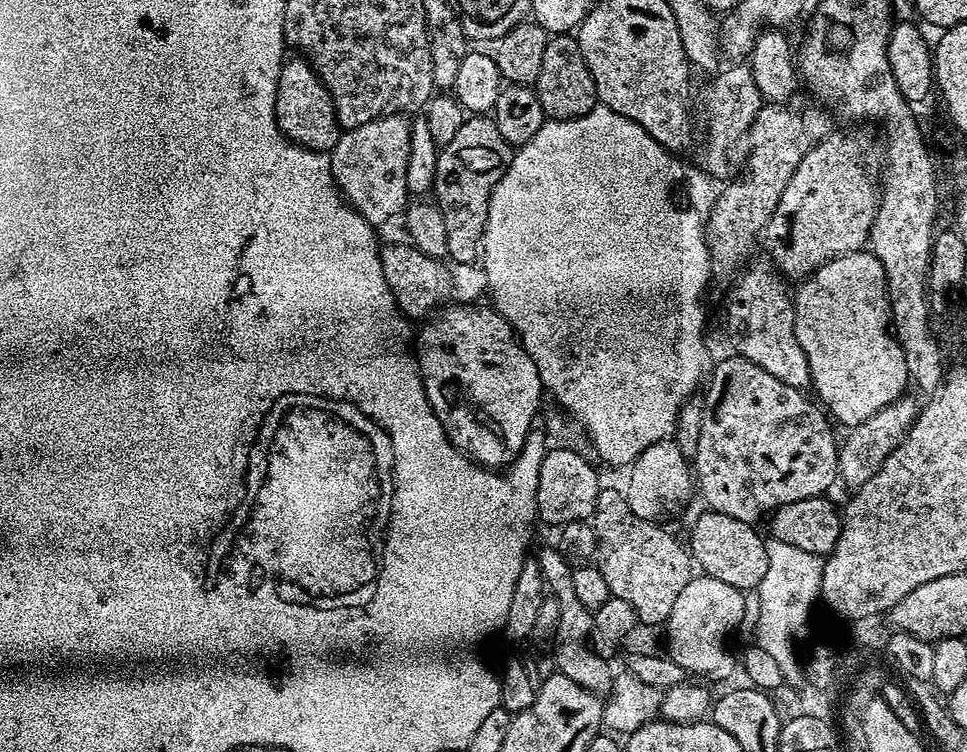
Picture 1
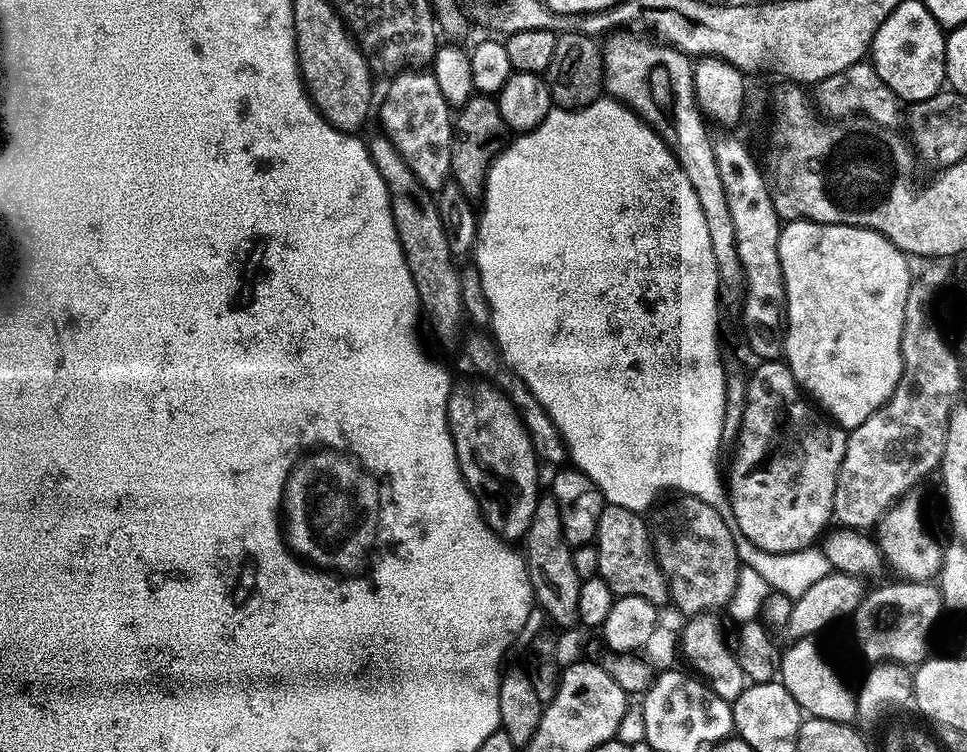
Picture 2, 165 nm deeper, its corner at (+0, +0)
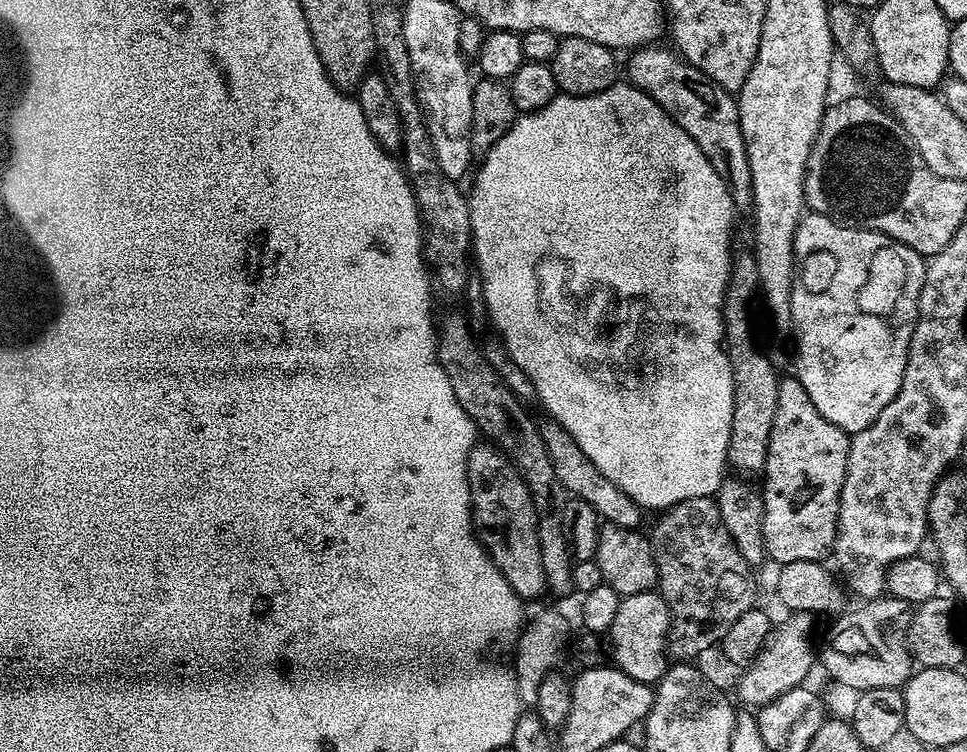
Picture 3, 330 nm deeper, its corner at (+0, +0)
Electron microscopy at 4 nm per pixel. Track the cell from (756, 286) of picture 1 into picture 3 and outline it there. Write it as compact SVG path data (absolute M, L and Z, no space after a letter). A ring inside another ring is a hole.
M641 46L631 53L628 60L627 83L642 90L664 108L672 118L706 154L706 158L718 170L718 174L732 191L732 202L737 209L748 210L752 207L752 179L750 162L742 138L740 125L740 105L737 97L717 84L709 81L702 70L698 70L687 60L681 58L671 47Z

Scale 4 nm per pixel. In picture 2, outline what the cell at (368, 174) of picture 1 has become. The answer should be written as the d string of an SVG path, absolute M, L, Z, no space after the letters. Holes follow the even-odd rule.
M409 70L391 77L384 101L379 101L378 116L383 135L398 150L398 154L414 170L414 174L429 192L436 194L449 183L452 170L452 134L454 112L449 108L438 82L428 70Z

